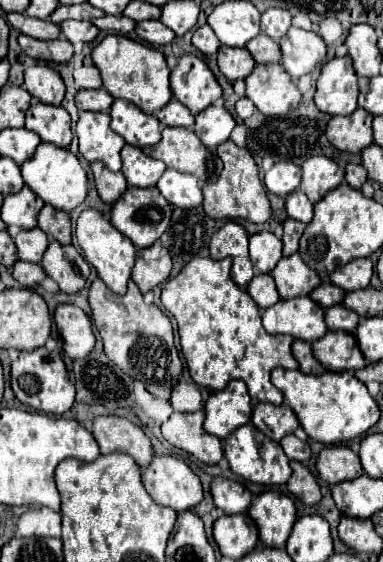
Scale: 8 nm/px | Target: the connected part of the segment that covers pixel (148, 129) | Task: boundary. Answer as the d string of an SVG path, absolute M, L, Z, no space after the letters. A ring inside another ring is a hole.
M114 100L110 108L112 130L126 138L128 144L144 148L160 142L160 122L156 116L144 114L136 104L128 100Z

